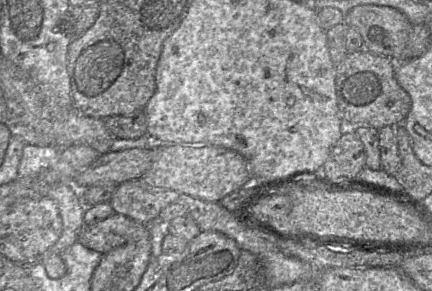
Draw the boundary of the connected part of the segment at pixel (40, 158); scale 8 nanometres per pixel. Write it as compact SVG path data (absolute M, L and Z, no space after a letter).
M26 145L19 164L19 177L37 178L43 171L55 165L63 148Z

